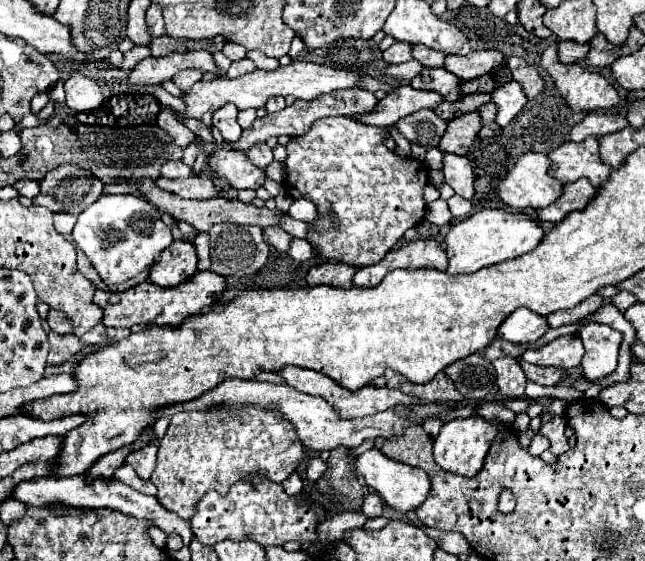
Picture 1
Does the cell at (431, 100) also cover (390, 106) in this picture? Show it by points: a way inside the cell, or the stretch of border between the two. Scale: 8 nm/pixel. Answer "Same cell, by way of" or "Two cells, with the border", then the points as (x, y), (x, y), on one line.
Same cell, by way of (410, 99)

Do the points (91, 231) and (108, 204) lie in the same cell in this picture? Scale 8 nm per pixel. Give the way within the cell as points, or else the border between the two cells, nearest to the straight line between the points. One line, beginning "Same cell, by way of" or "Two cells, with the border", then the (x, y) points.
Same cell, by way of (84, 229)

